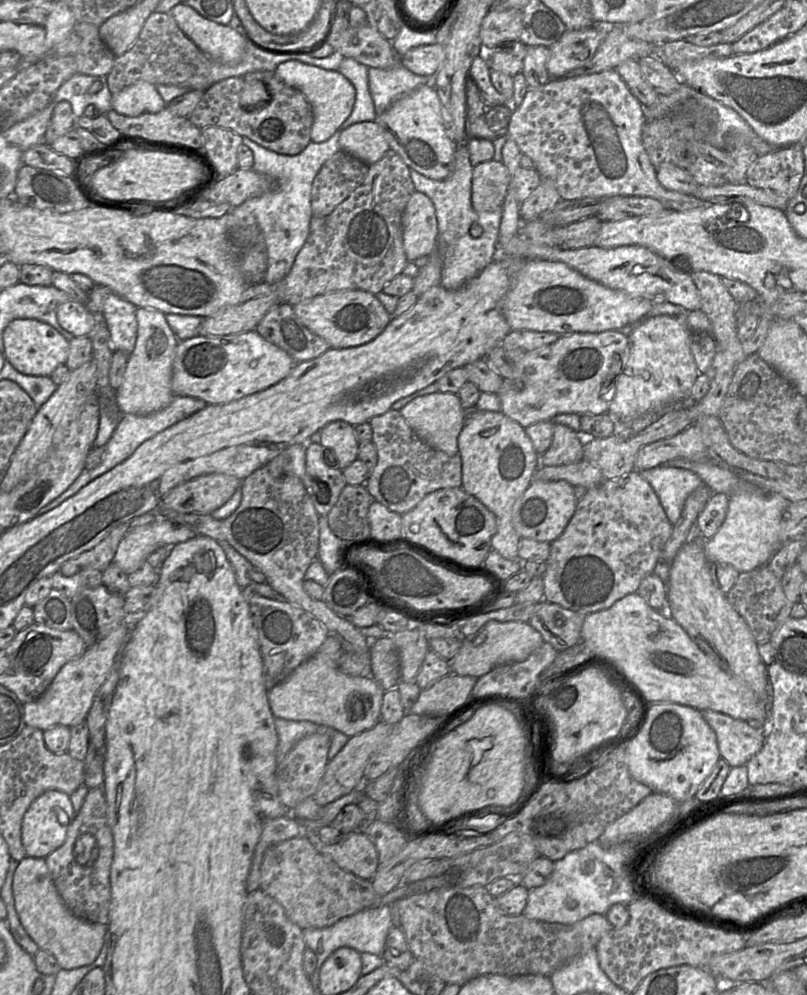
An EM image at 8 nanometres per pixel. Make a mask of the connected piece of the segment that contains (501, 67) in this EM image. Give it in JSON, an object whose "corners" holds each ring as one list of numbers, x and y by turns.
{"corners":[[520,40,506,43,499,48,488,51,486,58,490,69,494,69,513,77,522,72,527,46]]}

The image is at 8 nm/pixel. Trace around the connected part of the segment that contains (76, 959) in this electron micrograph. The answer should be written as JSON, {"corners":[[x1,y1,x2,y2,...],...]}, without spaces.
{"corners":[[26,856,14,873,13,897,19,920,40,949,51,953,62,969,92,964,99,956,108,925,94,923,73,914,60,897,45,858]]}

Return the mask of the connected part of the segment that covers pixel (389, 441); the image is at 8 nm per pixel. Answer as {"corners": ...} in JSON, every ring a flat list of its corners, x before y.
{"corners":[[390,409,368,421,372,428,372,443,377,451,377,464,370,472,365,487,376,502,400,515,413,509,427,494,462,485,462,460,458,454,447,455,421,440,398,410]]}

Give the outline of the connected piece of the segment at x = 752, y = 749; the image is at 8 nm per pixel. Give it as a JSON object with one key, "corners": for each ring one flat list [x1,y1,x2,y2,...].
{"corners":[[712,710,701,713,716,734,721,758,731,768,745,765,763,748,765,735,762,725,750,724]]}

